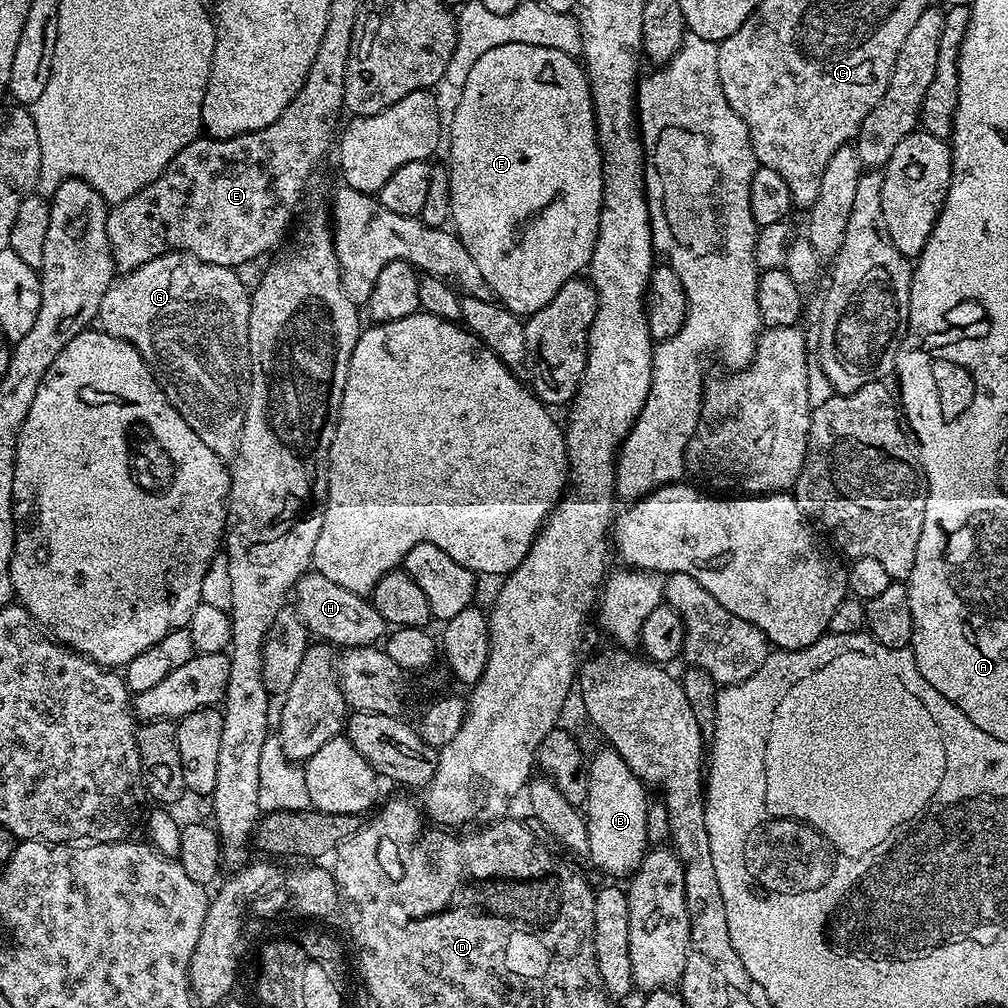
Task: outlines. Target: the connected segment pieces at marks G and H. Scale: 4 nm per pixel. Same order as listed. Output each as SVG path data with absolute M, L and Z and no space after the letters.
M170 251L138 266L133 272L125 272L119 278L113 279L111 286L108 287L102 298L98 317L99 327L103 331L108 332L114 338L122 338L126 342L130 342L134 346L134 350L138 350L138 354L142 354L142 358L147 362L149 370L154 374L154 378L160 384L160 389L164 391L166 398L174 406L174 410L178 410L178 414L182 414L182 418L186 418L186 426L190 426L190 430L194 430L194 434L198 434L198 438L202 438L202 442L206 442L206 446L210 446L210 450L214 450L214 454L218 454L218 458L225 462L231 461L235 457L240 445L244 411L248 405L248 386L252 382L252 356L248 353L248 323L250 322L252 301L249 289L247 287L244 289L244 284L240 281L240 274L235 268L214 266L201 260L195 260L188 252Z
M310 570L296 584L294 607L317 641L346 649L370 648L385 639L384 619L382 614L378 614L378 610L374 610L371 599L359 592L346 590L346 586L338 586L338 582L330 582L330 578L326 578L321 572Z

